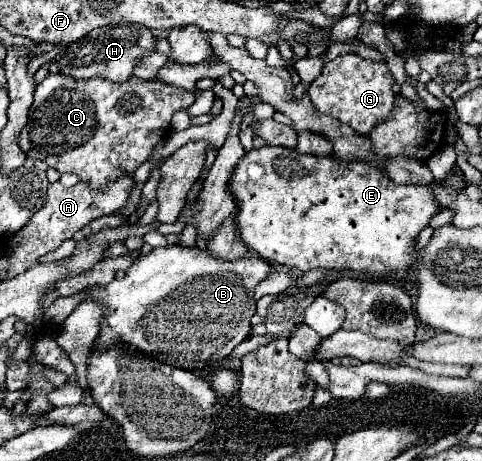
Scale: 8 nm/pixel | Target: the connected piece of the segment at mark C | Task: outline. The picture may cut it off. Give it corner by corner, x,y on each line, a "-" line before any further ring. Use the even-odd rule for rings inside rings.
48,73
36,87
28,123
20,131
18,145
28,157
44,159
60,173
76,173
82,181
90,183
94,189
100,189
120,177
122,171
136,171
152,155
154,145
168,135
172,115
180,109
188,109
192,103
192,91
178,89
174,85
162,85
160,81
144,81
134,75
124,83
112,83
100,77
78,81
66,75

